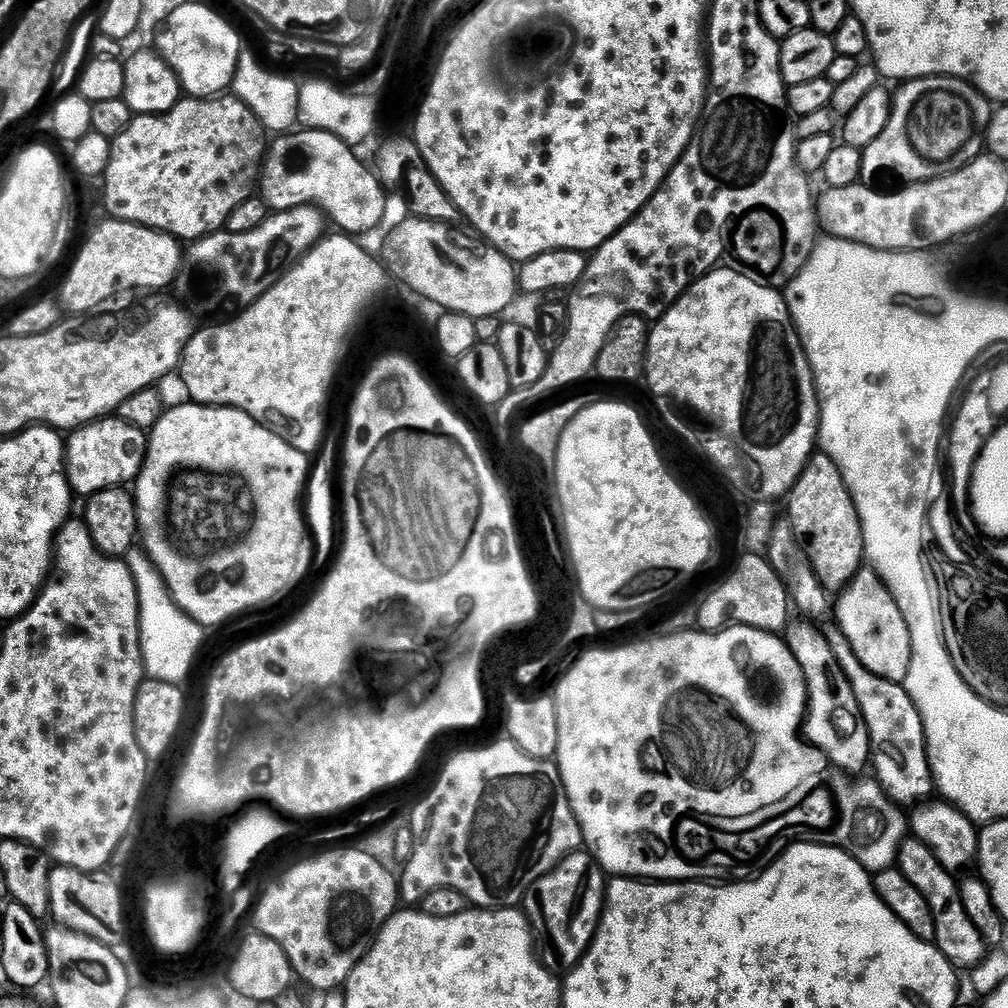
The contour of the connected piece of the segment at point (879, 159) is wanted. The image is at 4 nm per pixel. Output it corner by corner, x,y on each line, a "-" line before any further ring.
924,76
921,80
907,81
901,88
904,89
900,93
897,91
892,101
892,113
890,114
890,122
886,122
886,130
882,130
882,134
878,134
878,138
874,138
874,142
870,142
870,146
863,149
864,157
862,158
862,170
860,171
860,178
863,183
869,186
875,185
877,183
875,181
876,176
882,175
883,172
893,172
894,175
901,176
904,179
903,183
905,185
924,184
928,180
938,180
941,176
949,176
958,170
962,170
967,164
973,164
985,151
988,125
992,123
994,104
988,97
983,96
969,80
959,80
953,76

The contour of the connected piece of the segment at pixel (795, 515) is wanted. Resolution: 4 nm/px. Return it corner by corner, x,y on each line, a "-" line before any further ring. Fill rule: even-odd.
813,455
803,474
796,479
786,502
790,504
792,529
803,547
804,544
808,547
806,560
816,572
816,577
829,590
843,589
860,571
866,557
860,515
856,513
856,503
852,500
839,465
829,456

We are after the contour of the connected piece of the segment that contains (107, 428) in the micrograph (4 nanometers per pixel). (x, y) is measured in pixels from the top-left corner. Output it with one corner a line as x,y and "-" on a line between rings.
101,418
75,429
67,437
64,450
64,471
68,476
68,486
77,497
87,498
95,492
101,492
107,488
118,488
127,485
127,480
135,481
141,475
144,464
144,455
148,449
148,439
145,429
130,426
119,418

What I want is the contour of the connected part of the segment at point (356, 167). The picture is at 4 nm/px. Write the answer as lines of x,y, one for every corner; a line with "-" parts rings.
296,130
291,134
281,135
271,141
266,152
266,159
262,165
258,192
265,204
272,212
285,212
303,204
310,204
313,208
320,209
329,221
337,224
339,231
344,234
360,234
356,232
372,232
384,220
384,211
388,204
384,201
386,188
381,183
380,177
370,167
367,168
353,151
349,144
342,141
336,144
335,135
325,132
323,136
311,136
307,130

